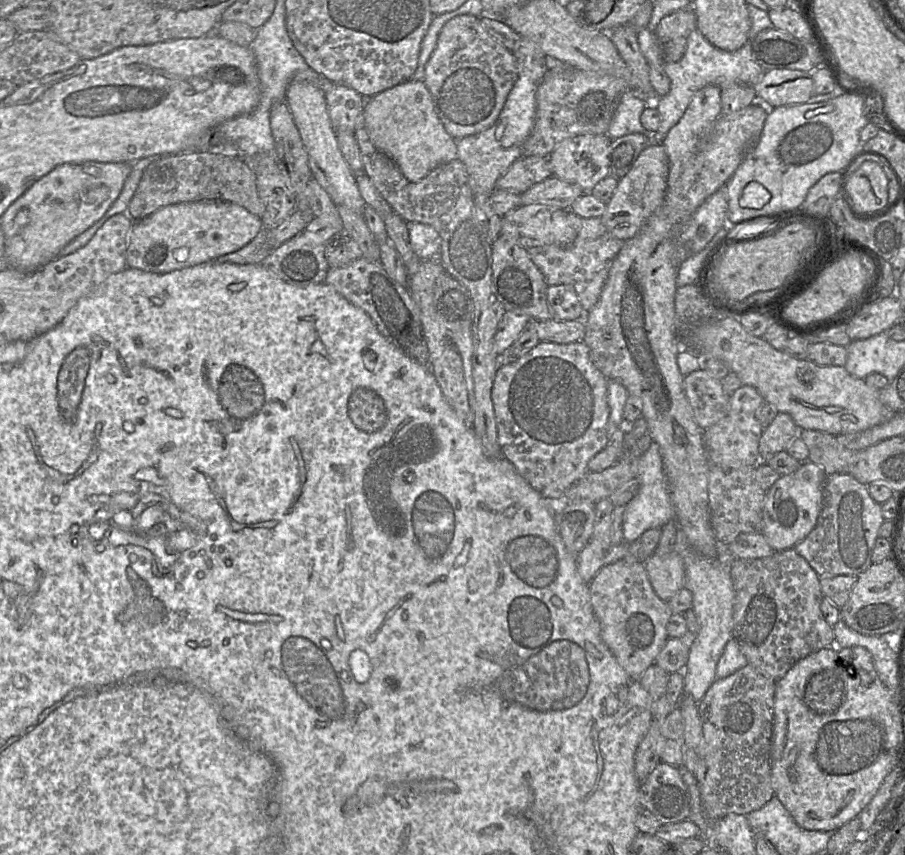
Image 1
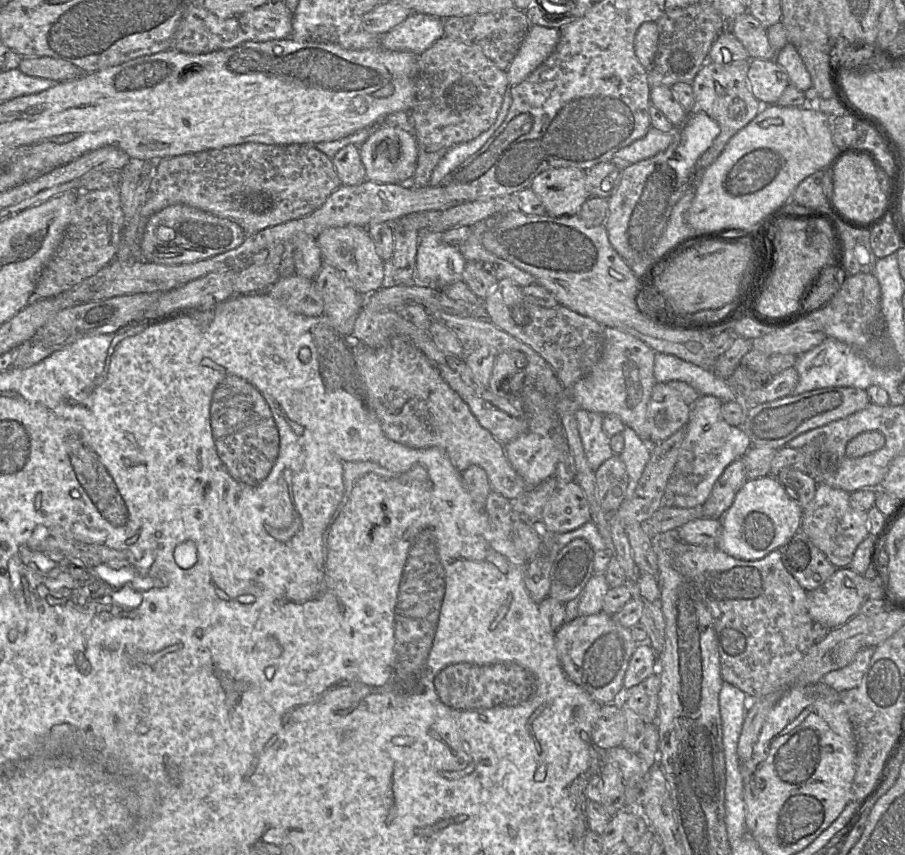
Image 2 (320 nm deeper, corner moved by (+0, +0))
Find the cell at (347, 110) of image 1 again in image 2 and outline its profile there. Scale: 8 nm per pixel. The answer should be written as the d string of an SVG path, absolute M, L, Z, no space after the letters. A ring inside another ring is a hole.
M347 145L332 158L342 186L356 186L366 179L366 170L360 157L360 146Z

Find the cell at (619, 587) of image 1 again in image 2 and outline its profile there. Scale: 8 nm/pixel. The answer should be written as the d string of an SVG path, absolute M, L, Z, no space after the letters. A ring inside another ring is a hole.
M603 611L588 616L577 616L572 621L562 624L555 632L555 647L565 674L601 705L613 703L622 695L624 675L637 646L630 628L621 626L612 615Z

